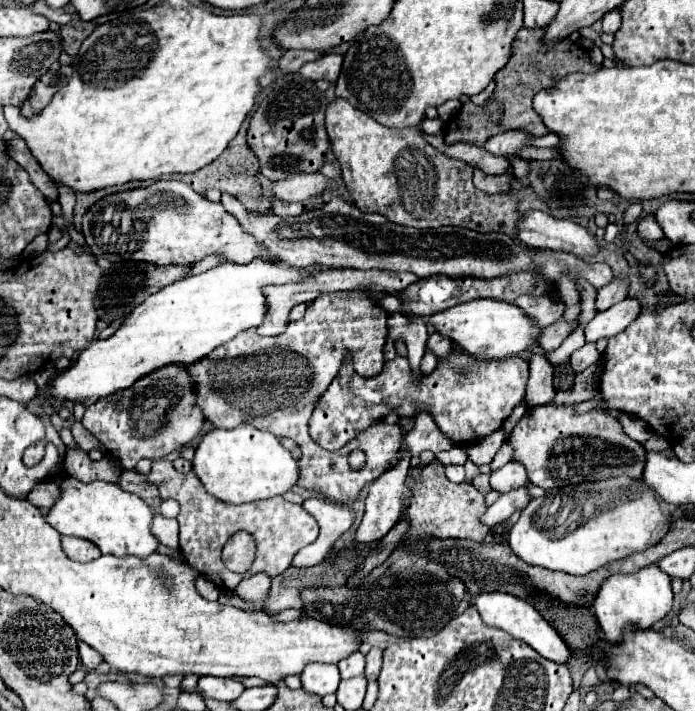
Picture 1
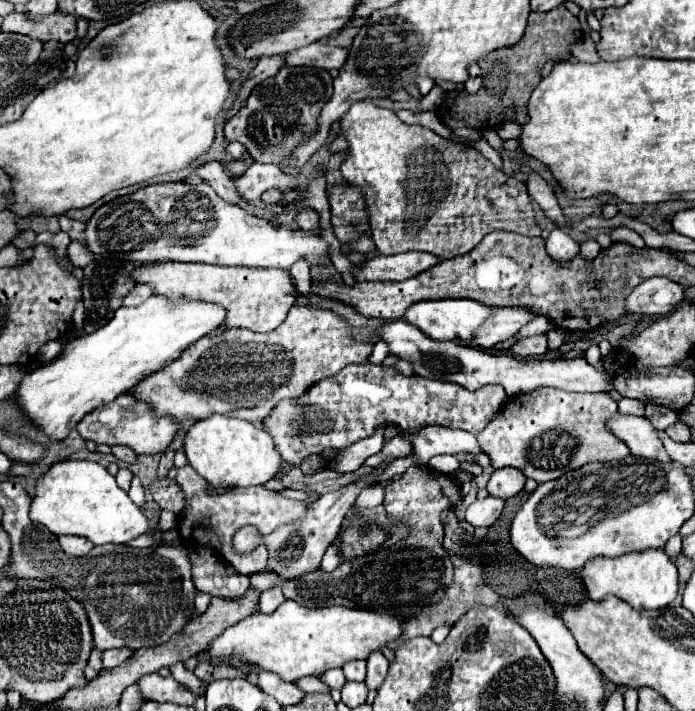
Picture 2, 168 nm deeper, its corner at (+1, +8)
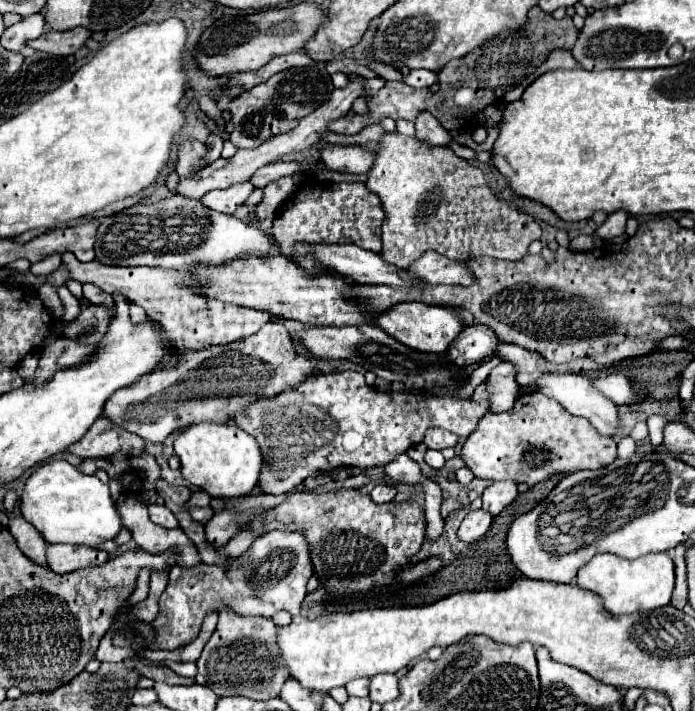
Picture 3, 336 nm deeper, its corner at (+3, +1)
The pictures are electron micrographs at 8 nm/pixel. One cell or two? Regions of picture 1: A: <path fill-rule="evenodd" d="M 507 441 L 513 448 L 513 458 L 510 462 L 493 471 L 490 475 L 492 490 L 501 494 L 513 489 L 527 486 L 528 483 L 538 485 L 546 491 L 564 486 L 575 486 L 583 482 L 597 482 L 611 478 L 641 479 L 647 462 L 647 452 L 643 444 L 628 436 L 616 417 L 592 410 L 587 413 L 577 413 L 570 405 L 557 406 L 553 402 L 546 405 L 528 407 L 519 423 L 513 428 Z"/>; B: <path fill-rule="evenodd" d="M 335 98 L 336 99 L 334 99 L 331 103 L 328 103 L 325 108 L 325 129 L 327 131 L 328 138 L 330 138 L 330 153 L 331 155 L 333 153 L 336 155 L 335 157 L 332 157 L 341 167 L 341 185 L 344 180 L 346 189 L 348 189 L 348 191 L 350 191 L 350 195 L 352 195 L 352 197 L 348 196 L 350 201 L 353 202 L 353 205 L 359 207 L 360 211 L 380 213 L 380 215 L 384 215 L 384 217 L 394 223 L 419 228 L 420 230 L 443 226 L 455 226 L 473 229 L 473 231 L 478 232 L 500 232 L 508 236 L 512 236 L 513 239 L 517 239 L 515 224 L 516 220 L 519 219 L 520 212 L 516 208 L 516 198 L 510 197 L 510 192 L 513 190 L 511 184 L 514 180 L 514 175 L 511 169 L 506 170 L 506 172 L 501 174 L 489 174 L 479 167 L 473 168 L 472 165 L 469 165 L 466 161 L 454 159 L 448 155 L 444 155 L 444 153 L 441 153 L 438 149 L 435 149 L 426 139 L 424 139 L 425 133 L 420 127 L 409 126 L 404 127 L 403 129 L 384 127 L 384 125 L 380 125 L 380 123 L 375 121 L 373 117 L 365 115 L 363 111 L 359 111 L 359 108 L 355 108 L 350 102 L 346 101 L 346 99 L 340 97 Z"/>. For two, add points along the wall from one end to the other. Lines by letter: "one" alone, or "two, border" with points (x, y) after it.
A: two, border (512, 458), (525, 468), (529, 481)
B: two, border (473, 168), (472, 181), (480, 190), (489, 193), (509, 192)

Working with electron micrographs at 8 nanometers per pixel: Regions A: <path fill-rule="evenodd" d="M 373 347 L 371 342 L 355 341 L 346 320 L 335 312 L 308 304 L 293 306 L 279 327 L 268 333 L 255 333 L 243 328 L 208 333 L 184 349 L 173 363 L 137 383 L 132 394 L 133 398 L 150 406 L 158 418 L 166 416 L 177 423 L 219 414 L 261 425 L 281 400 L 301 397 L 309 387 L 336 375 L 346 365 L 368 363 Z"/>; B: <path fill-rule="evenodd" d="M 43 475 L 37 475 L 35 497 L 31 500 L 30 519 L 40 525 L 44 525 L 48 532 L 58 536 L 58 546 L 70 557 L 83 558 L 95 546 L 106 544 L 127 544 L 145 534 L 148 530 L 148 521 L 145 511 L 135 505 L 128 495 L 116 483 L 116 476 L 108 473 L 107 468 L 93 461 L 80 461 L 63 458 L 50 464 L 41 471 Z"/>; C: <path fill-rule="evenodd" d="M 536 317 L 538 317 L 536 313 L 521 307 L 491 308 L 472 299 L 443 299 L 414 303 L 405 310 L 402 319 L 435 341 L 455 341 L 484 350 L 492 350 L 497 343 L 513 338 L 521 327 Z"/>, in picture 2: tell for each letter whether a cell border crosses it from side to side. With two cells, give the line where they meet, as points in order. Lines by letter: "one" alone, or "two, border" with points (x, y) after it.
A: one
B: two, border (58, 536), (62, 534), (80, 535), (88, 538), (95, 545)
C: two, border (493, 308), (475, 329), (469, 344)

